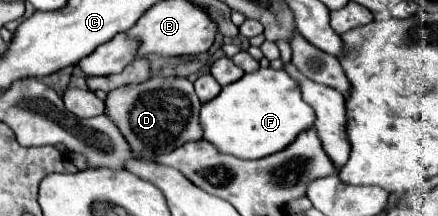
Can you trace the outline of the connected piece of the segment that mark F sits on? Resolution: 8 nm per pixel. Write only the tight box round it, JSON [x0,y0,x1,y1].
[199,68,315,158]

